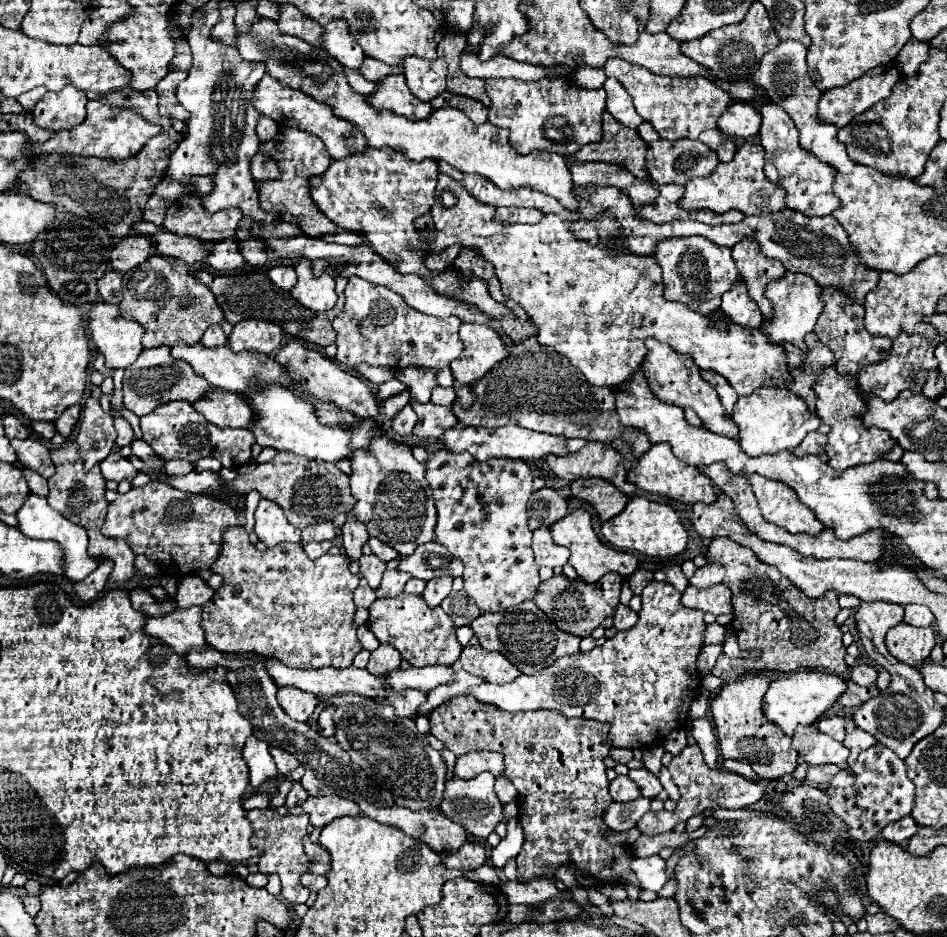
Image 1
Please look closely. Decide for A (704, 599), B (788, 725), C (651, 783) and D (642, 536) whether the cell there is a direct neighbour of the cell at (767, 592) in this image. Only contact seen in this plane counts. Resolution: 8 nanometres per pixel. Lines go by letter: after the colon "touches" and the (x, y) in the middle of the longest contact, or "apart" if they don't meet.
A: touches (731, 595)
B: touches (816, 670)
C: apart
D: apart

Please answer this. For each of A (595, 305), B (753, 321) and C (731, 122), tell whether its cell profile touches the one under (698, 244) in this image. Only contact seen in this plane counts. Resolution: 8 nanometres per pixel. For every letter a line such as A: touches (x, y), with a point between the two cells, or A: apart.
A: touches (675, 300)
B: touches (725, 293)
C: apart

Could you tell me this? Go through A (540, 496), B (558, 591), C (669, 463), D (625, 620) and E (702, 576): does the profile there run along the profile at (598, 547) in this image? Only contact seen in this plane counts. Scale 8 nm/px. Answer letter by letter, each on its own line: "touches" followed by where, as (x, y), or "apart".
A: touches (560, 519)
B: touches (601, 577)
C: apart
D: apart
E: apart

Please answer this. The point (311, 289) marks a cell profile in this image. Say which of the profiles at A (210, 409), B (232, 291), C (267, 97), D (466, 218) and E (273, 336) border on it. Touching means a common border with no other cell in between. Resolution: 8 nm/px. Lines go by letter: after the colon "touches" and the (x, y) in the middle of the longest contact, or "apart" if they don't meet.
A: apart
B: touches (306, 307)
C: apart
D: apart
E: apart

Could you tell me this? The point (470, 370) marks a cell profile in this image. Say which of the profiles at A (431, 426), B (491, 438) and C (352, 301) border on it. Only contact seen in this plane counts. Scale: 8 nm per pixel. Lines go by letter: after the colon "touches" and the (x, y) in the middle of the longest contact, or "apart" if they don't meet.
A: apart
B: apart
C: touches (462, 344)

